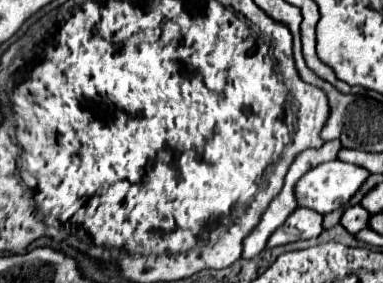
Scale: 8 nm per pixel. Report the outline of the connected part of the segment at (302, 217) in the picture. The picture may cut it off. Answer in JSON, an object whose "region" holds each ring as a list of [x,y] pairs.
{"region":[[[299,207],[289,215],[285,225],[281,225],[271,235],[269,247],[285,245],[299,239],[313,239],[313,237],[319,237],[321,233],[323,233],[323,215],[317,215],[311,209]]]}

